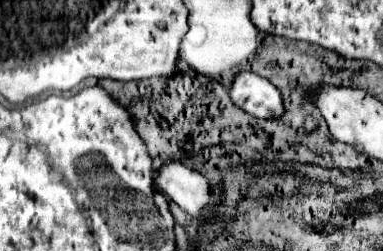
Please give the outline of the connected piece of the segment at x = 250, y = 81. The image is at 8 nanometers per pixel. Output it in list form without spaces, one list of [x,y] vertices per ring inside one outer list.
[[[249,71],[235,77],[229,95],[237,107],[257,119],[275,119],[285,113],[281,91],[267,79]]]

